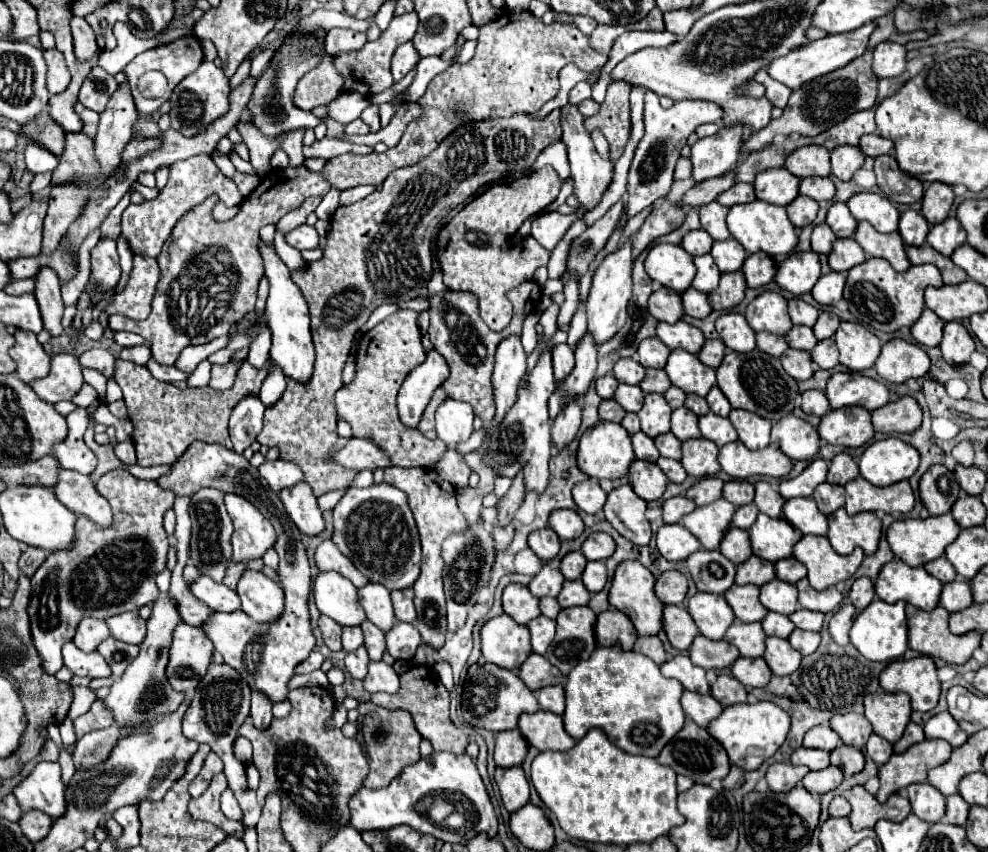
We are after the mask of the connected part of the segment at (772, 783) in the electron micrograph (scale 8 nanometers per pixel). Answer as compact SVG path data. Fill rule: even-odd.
M775 762L767 768L765 780L767 780L771 792L787 792L787 790L795 788L807 772L809 772L807 766L791 766L791 764Z

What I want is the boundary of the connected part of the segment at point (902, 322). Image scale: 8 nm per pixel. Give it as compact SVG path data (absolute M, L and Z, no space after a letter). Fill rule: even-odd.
M867 258L865 262L853 266L847 272L843 298L849 302L849 312L861 326L869 330L895 332L903 326L913 326L913 322L921 316L925 308L923 290L927 286L941 286L941 284L943 284L941 274L933 264L911 266L905 272L897 272L885 258ZM873 286L877 290L873 290Z

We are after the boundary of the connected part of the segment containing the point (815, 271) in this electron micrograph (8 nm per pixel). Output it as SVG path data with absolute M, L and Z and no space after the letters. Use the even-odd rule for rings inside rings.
M793 252L777 266L775 282L783 290L801 296L805 292L811 292L819 276L821 276L821 266L819 266L819 256L815 252Z

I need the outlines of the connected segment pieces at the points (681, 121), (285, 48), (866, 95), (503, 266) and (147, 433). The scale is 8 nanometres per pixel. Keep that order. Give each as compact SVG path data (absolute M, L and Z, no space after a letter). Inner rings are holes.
M647 90L645 94L645 134L635 150L635 158L629 168L629 182L627 182L627 216L633 216L641 212L643 208L651 206L657 198L667 196L671 182L673 182L673 170L679 160L681 148L687 142L687 136L705 122L719 122L723 118L723 108L715 102L707 100L681 100L675 102L669 110L661 108L659 102L655 102L655 94Z
M317 28L313 32L305 32L305 34L289 34L287 40L281 44L281 48L277 48L275 56L271 58L271 62L267 64L267 68L263 70L263 74L257 78L257 84L253 88L253 96L249 100L249 112L253 116L253 126L263 132L265 136L283 136L291 130L299 130L299 128L315 128L319 122L319 118L315 118L311 112L305 112L301 108L297 108L293 104L293 94L297 88L297 82L315 66L319 66L321 58L327 56L325 52L325 36L327 30L325 28ZM303 38L311 38L315 40L315 52L305 52L301 48Z
M887 12L885 16L879 16L873 20L875 24L875 32L869 38L869 46L865 50L863 56L855 58L853 62L849 62L847 66L823 76L823 78L815 78L815 82L809 82L807 86L801 86L799 90L793 90L781 118L771 120L765 128L761 128L757 134L751 134L751 138L743 144L743 152L757 152L761 150L765 144L773 142L775 136L789 136L789 134L803 134L803 136L817 136L823 130L835 126L835 122L841 122L843 118L847 118L849 114L867 110L875 104L877 98L877 76L873 74L873 48L883 42L889 40L895 32L895 20L893 20L893 12Z
M545 166L529 176L493 184L481 196L473 198L465 208L461 208L439 232L437 238L437 258L441 262L443 280L449 290L469 290L479 298L481 318L489 318L491 330L503 330L511 320L511 302L505 294L519 286L525 280L533 278L533 272L539 266L545 266L547 260L511 260L503 258L505 252L501 246L519 230L519 226L533 214L547 208L561 190L561 178L551 168Z
M117 360L113 378L123 390L123 400L129 408L129 418L135 424L133 444L137 450L137 464L139 466L173 464L183 456L187 446L195 440L203 440L207 444L221 444L231 449L228 422L233 406L245 394L257 392L265 376L267 376L267 366L257 370L251 368L249 362L243 362L231 390L221 392L211 386L181 390L169 382L155 380L145 366L137 366L127 360Z

